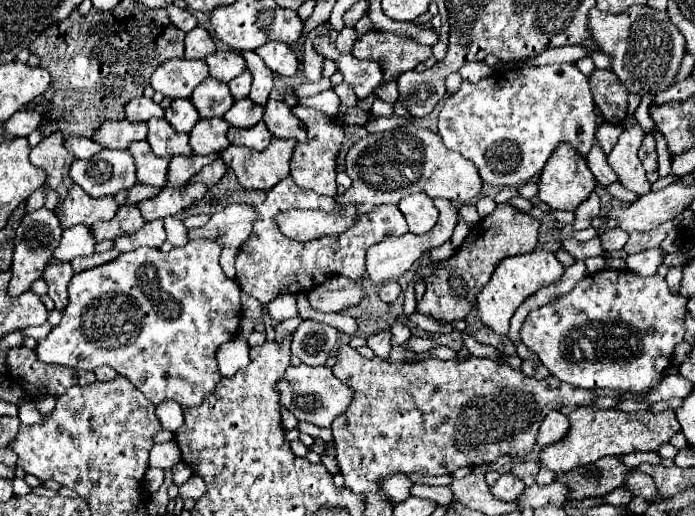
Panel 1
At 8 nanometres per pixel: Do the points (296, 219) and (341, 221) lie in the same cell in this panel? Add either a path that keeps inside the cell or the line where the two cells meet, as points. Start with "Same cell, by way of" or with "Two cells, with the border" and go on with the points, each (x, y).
Same cell, by way of (331, 227)

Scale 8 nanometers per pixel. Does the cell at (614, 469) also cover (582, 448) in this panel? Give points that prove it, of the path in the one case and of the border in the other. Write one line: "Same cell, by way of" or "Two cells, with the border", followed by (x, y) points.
Two cells, with the border (556, 475), (571, 472), (575, 468), (592, 464), (599, 460), (599, 458), (621, 456)

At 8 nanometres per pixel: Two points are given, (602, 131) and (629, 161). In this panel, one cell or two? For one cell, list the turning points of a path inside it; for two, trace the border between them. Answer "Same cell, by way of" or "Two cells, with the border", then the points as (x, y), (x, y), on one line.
Two cells, with the border (607, 156), (611, 153), (611, 150), (615, 148), (617, 142), (619, 141), (619, 136), (621, 136), (623, 130), (625, 130)

